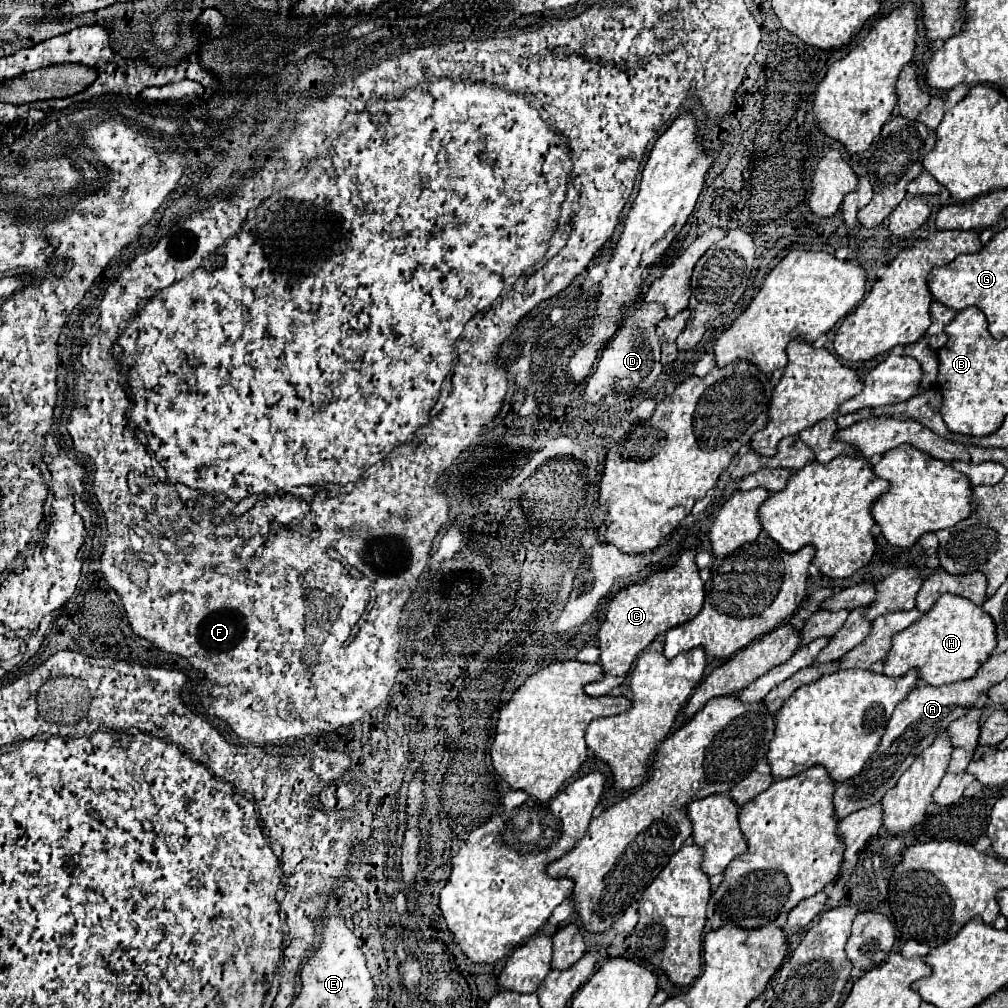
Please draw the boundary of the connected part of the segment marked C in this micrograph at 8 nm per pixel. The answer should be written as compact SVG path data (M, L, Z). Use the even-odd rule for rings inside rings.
M693 549L683 551L681 557L671 567L647 577L645 581L629 585L627 589L617 593L615 599L609 603L607 617L599 629L601 667L605 671L605 677L597 683L585 685L585 693L593 697L609 695L611 689L619 687L625 681L637 655L657 635L693 619L701 611L703 601L705 601L705 587L703 587L703 579L699 577Z

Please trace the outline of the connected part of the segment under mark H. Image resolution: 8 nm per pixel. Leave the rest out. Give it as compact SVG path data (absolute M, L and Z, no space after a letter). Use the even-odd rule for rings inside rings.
M945 593L937 599L933 609L925 613L911 629L903 629L895 635L893 647L885 659L885 675L899 677L907 669L917 667L921 679L933 687L963 681L975 677L979 667L991 657L997 647L997 627L989 613L981 605L967 601L965 597Z

